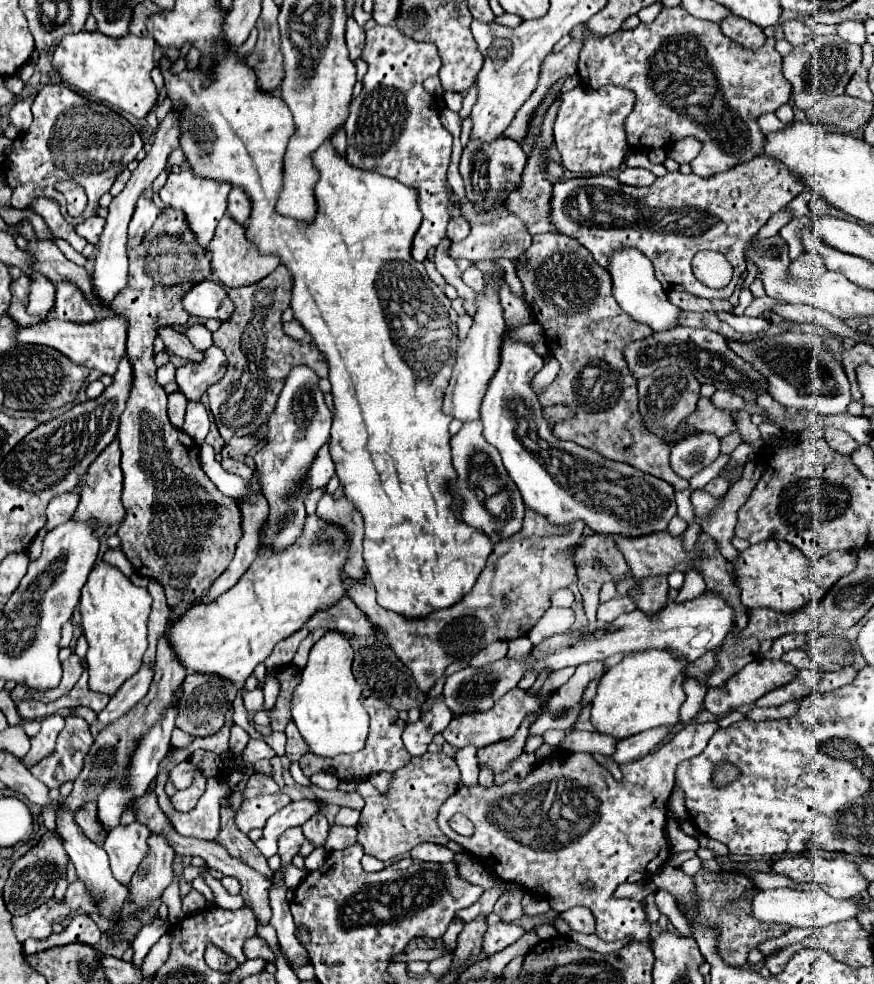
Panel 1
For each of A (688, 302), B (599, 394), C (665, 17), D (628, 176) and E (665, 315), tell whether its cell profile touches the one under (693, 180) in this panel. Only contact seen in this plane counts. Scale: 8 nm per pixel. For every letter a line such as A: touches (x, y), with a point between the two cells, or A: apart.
A: touches (697, 295)
B: touches (584, 247)
C: touches (727, 169)
D: touches (635, 185)
E: touches (647, 258)

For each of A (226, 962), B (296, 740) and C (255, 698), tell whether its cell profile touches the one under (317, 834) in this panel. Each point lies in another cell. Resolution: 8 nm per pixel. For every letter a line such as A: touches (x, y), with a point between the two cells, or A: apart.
A: apart
B: apart
C: apart

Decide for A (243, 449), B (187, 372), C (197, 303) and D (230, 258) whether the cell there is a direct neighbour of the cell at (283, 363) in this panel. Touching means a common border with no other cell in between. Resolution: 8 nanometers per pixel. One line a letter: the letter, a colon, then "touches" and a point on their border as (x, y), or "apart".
A: touches (239, 436)
B: touches (226, 366)
C: touches (233, 306)
D: touches (257, 281)

